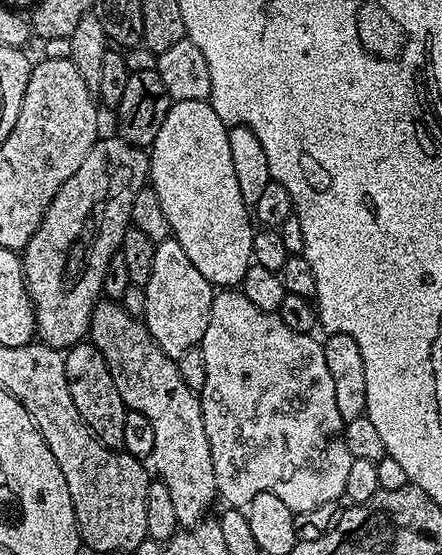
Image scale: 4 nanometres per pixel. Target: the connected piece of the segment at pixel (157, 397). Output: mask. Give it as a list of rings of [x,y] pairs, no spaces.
[[[108,298],[102,299],[93,306],[93,316],[89,319],[88,339],[97,347],[99,354],[107,362],[107,370],[111,370],[111,378],[115,382],[115,390],[119,390],[119,398],[123,398],[126,409],[131,412],[144,414],[151,418],[151,427],[155,429],[155,450],[151,457],[151,468],[156,479],[162,480],[171,493],[175,505],[175,518],[182,529],[194,528],[195,525],[206,519],[209,507],[213,500],[218,499],[217,483],[215,482],[215,466],[211,462],[211,446],[207,442],[207,430],[203,430],[203,410],[201,397],[192,392],[183,382],[177,369],[176,360],[165,356],[163,350],[151,338],[144,323],[134,318],[120,303]]]

